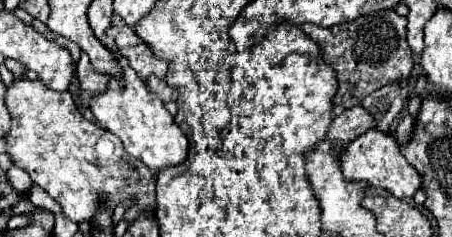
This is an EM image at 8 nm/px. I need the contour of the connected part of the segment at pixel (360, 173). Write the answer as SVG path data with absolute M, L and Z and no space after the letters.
M369 129L345 147L345 151L341 153L341 171L347 181L365 181L369 185L379 185L401 199L413 197L415 191L421 187L419 173L401 155L399 143L379 129Z

